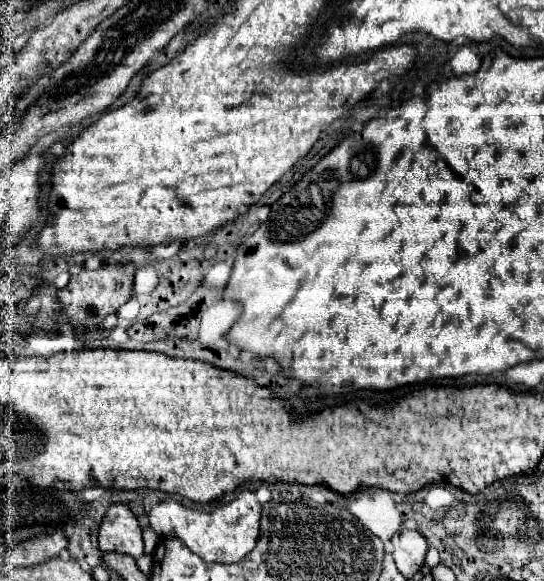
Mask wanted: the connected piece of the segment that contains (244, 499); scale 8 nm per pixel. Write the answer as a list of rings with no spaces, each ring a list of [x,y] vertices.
[[[243,489],[231,503],[211,512],[189,509],[173,499],[165,499],[149,511],[149,523],[159,537],[177,535],[193,553],[201,555],[205,561],[237,563],[255,547],[259,535],[259,515],[261,503],[257,501],[255,493]]]

